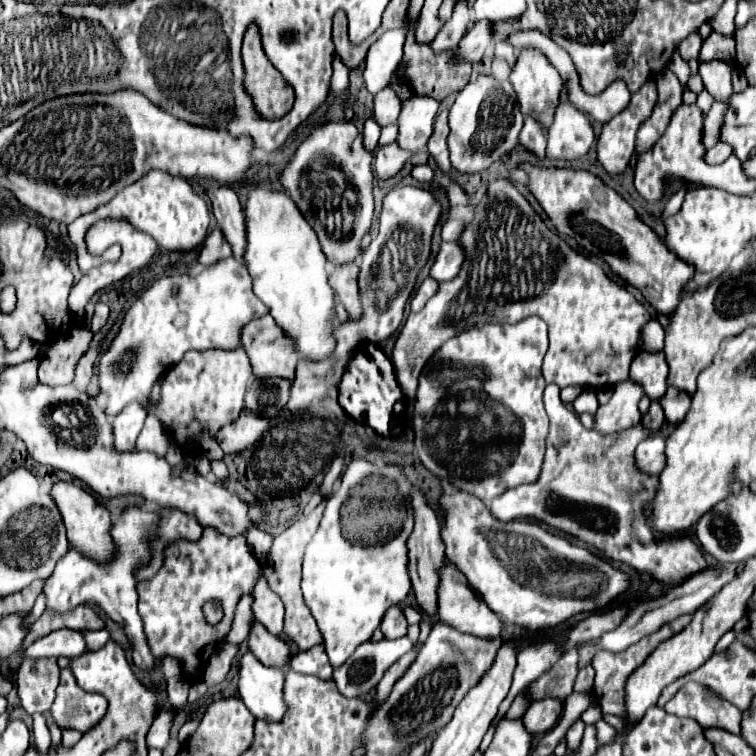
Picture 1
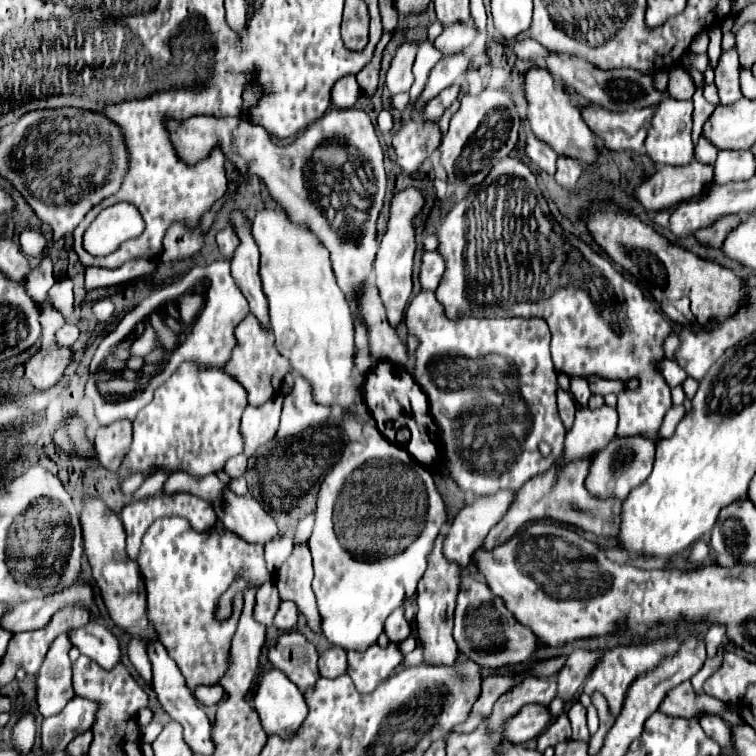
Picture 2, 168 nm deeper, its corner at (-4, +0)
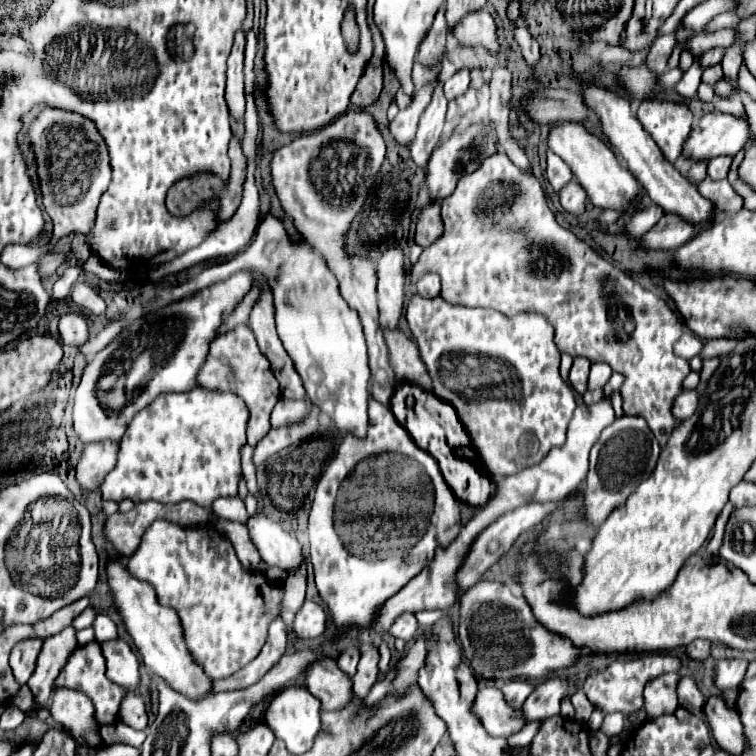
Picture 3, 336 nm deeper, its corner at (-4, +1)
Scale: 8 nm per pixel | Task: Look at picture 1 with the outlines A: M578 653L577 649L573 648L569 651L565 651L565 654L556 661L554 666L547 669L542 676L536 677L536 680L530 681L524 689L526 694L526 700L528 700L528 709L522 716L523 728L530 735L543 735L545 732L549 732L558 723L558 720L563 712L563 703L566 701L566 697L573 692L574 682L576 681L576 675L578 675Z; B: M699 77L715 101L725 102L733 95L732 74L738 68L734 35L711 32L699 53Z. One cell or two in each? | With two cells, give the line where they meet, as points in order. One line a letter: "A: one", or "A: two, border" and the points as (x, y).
A: two, border (563, 702), (556, 698), (542, 698), (534, 700), (530, 704)
B: two, border (700, 62), (712, 58), (722, 58), (731, 65), (732, 69)

